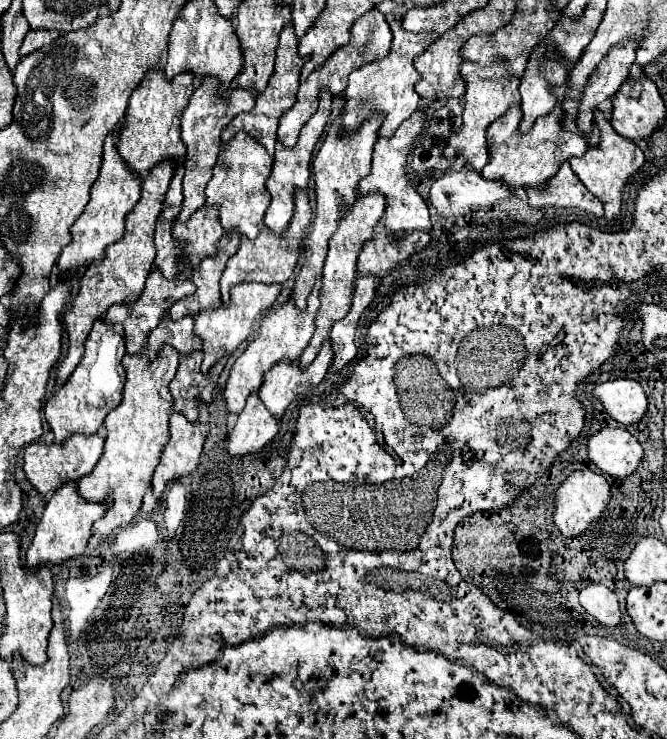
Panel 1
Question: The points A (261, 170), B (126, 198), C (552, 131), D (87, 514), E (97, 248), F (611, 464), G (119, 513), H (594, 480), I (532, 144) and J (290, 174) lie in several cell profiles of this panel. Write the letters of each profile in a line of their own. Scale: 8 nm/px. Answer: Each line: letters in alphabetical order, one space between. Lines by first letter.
A
B E
C I
D
F
G
H
J

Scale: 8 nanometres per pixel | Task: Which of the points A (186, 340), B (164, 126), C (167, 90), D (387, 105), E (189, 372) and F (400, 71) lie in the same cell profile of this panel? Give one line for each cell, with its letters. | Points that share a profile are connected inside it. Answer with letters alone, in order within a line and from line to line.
A
B C
D F
E

